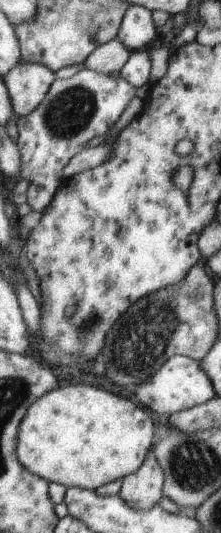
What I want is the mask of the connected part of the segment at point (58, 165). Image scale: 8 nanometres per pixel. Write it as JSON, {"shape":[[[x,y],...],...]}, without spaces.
{"shape":[[[83,69],[75,73],[67,79],[57,79],[52,84],[51,90],[47,94],[47,98],[43,100],[39,107],[32,112],[31,115],[19,116],[17,130],[18,138],[16,140],[17,148],[21,153],[21,170],[19,176],[22,180],[27,180],[29,188],[26,192],[27,203],[37,212],[43,212],[51,206],[52,200],[56,196],[56,192],[60,190],[62,179],[61,172],[68,166],[72,159],[83,152],[83,146],[95,138],[95,136],[103,136],[119,120],[119,116],[124,114],[123,110],[127,110],[129,103],[133,99],[143,98],[149,93],[150,84],[143,88],[133,88],[129,81],[123,78],[111,78],[111,75],[97,74],[94,70]]]}

